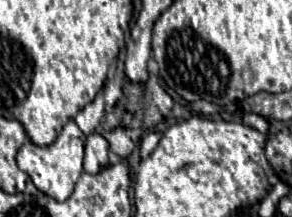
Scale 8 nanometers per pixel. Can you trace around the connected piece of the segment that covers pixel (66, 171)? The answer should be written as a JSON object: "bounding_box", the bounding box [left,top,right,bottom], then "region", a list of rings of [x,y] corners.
{"bounding_box":[17,119,85,201],"region":[[[71,119],[51,145],[39,147],[27,141],[17,153],[17,165],[21,171],[25,171],[31,177],[31,181],[35,183],[39,191],[43,191],[45,195],[57,201],[65,201],[73,193],[75,183],[83,173],[83,145],[85,145],[85,135],[77,127],[77,123]]]}

